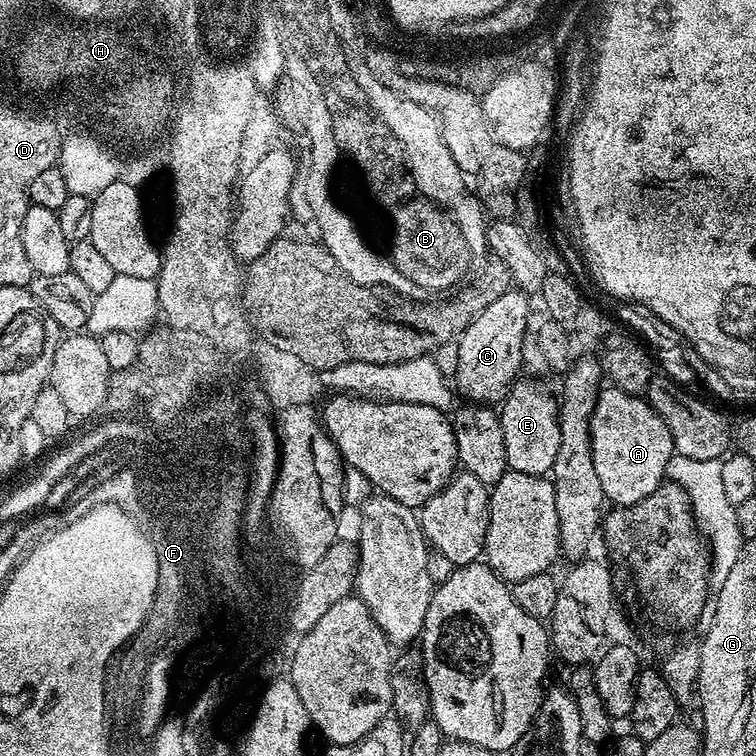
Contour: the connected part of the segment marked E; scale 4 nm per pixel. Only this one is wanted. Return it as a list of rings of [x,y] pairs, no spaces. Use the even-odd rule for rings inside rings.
[[[513,383],[509,393],[502,401],[502,407],[498,415],[502,426],[502,438],[506,442],[506,458],[509,469],[513,472],[530,474],[531,476],[547,477],[554,466],[554,458],[558,458],[558,446],[560,445],[560,427],[558,426],[558,404],[552,400],[540,388],[532,384]]]

